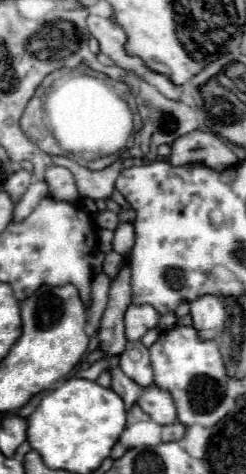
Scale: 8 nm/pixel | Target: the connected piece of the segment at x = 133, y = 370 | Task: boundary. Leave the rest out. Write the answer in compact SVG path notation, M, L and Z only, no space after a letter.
M127 342L127 348L121 354L119 366L141 388L149 388L153 384L149 350L141 342Z

